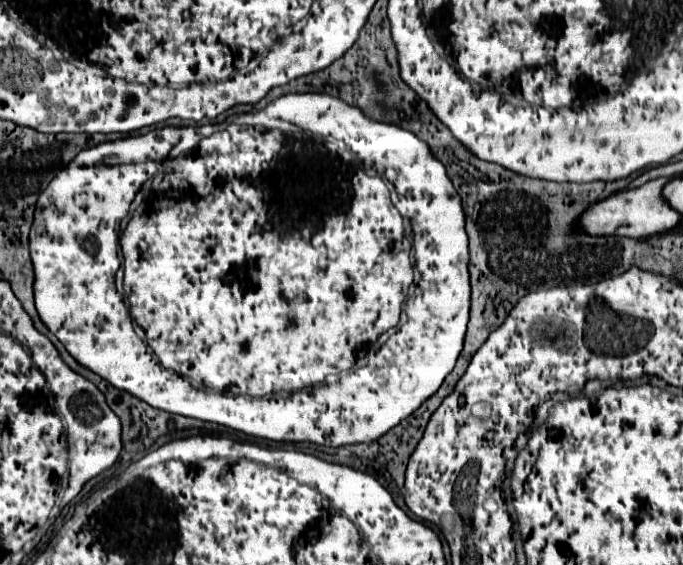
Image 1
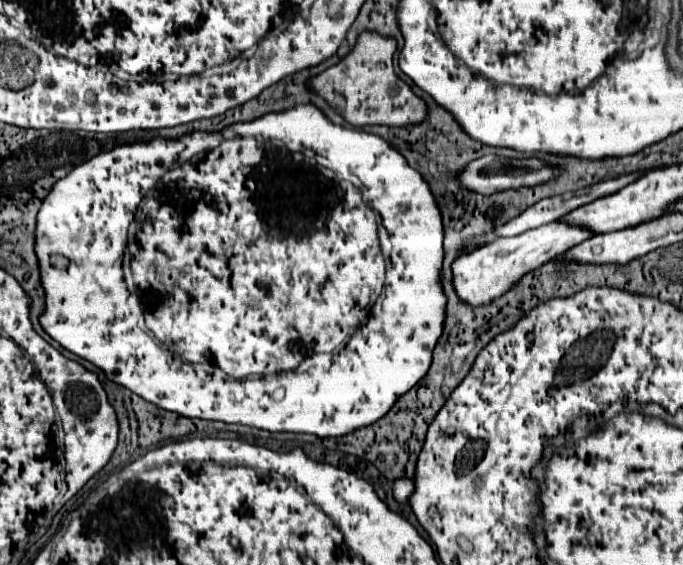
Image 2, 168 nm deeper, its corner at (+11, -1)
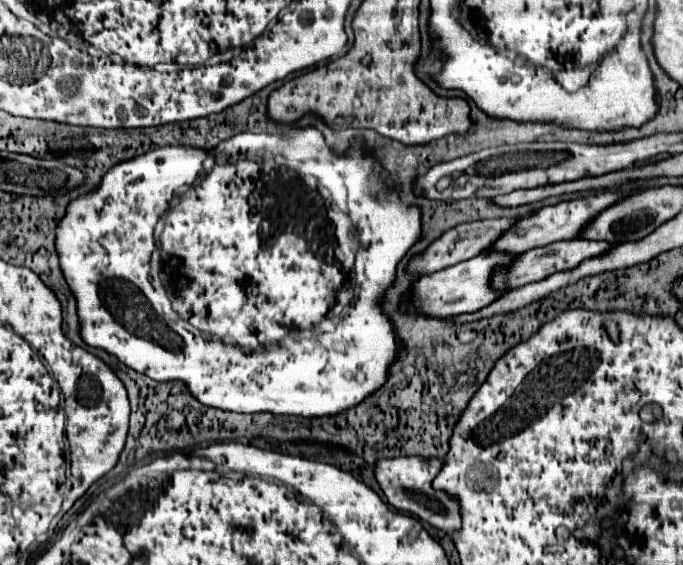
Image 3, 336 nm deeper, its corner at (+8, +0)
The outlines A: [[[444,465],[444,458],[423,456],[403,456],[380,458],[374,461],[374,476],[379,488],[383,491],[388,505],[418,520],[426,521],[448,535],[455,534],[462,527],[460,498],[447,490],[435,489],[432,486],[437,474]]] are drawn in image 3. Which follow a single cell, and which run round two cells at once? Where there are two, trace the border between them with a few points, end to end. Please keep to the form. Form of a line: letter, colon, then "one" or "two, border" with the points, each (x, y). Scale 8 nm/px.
A: one

